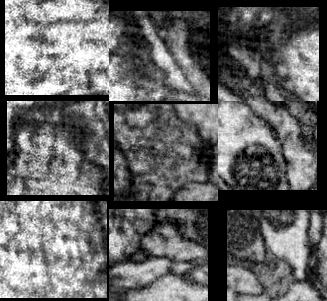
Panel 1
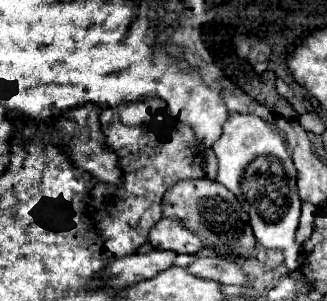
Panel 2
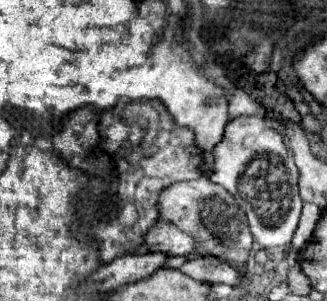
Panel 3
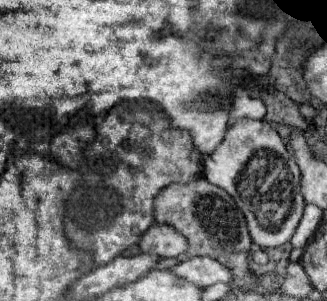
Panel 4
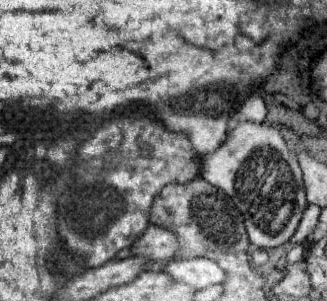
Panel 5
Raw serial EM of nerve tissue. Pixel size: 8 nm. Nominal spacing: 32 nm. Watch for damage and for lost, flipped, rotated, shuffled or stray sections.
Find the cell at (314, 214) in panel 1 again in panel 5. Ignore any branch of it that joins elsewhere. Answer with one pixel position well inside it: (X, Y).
(311, 218)

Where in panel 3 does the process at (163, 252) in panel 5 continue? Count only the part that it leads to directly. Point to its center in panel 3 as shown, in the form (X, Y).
(165, 237)

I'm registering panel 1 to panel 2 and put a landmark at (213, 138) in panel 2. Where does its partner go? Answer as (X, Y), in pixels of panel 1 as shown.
(217, 141)

